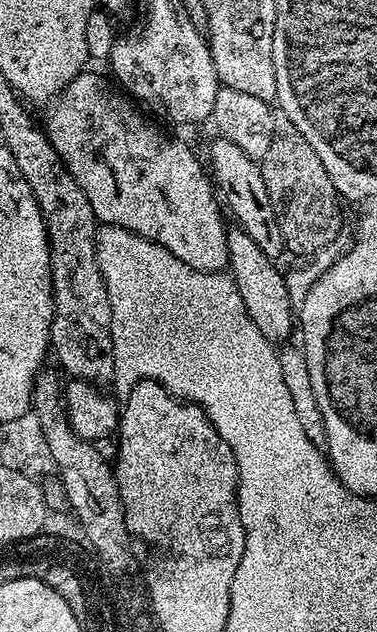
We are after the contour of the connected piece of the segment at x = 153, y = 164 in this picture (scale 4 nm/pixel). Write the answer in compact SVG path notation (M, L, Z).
M83 71L78 73L76 79L72 79L72 83L68 83L68 87L64 87L62 92L45 106L46 122L44 121L44 128L46 130L46 137L52 143L52 147L56 147L56 151L60 155L60 159L63 163L68 167L72 179L76 179L76 183L80 183L80 187L88 195L88 199L92 203L94 216L98 218L102 225L115 225L121 229L127 229L136 235L140 235L144 239L148 239L152 243L156 243L160 247L164 247L168 251L172 251L172 255L176 255L176 259L180 259L180 263L188 263L188 267L192 267L196 271L204 271L205 273L223 272L230 263L228 257L228 243L226 242L226 230L228 225L227 222L222 222L224 209L220 204L219 194L212 184L211 174L204 168L203 158L201 161L184 142L177 141L176 138L169 137L166 133L161 133L161 131L153 125L155 122L151 120L121 88L116 87L113 80L107 79L107 81L105 81L100 74L90 72L91 71Z

